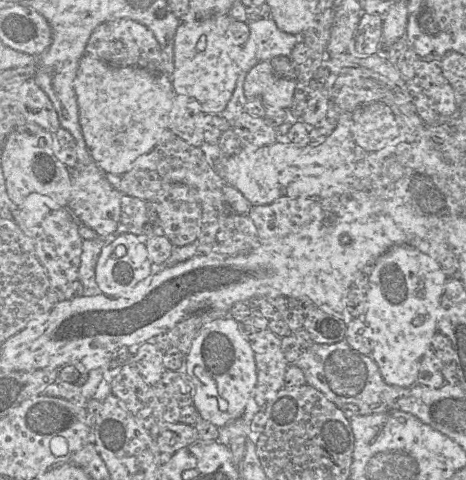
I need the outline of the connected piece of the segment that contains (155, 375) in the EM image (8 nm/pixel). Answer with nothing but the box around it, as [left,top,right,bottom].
[134,342,167,386]

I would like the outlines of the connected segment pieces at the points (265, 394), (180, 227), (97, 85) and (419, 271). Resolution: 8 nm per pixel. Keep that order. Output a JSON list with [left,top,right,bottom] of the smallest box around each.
[[251,329,289,410],[147,183,202,247],[75,54,174,176],[363,245,447,388]]

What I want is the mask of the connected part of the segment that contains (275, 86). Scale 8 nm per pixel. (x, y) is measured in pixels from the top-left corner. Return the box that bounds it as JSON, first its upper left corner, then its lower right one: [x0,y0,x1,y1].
[244,61,296,109]

